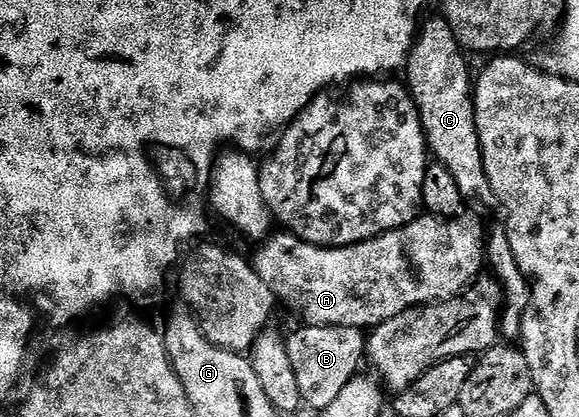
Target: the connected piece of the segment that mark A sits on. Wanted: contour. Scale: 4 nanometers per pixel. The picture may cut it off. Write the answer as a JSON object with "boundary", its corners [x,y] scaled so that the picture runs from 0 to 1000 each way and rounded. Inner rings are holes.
{"boundary":[[[722,518],[713,532],[703,535],[687,552],[672,552],[667,561],[658,561],[653,571],[627,576],[611,590],[546,590],[535,580],[525,580],[522,571],[513,571],[497,556],[473,559],[459,568],[449,583],[444,612],[434,619],[437,650],[468,691],[473,717],[494,724],[506,743],[515,743],[527,760],[525,770],[535,782],[622,782],[625,787],[642,787],[658,772],[675,767],[705,743],[715,743],[720,734],[737,734],[744,724],[765,724],[779,715],[788,715],[819,674],[817,664],[836,640],[841,628],[841,559],[817,523],[805,518]]]}

